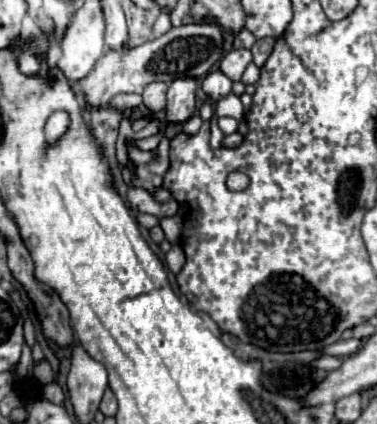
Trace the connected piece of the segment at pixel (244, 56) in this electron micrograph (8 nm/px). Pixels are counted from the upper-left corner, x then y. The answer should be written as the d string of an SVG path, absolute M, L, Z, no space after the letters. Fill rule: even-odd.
M232 49L224 55L224 59L220 63L220 71L226 77L230 77L232 81L240 81L242 73L250 61L252 61L252 53L248 49Z

